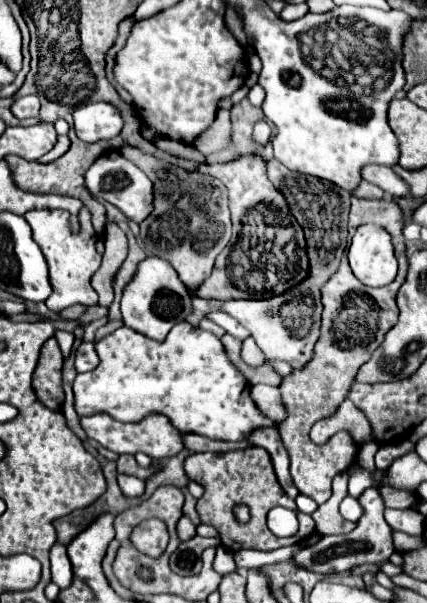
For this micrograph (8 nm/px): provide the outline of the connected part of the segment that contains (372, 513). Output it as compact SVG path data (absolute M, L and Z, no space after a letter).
M368 488L359 496L361 506L365 508L361 520L357 522L357 528L349 534L341 536L323 536L315 546L305 546L297 556L293 558L299 566L319 572L319 574L331 574L331 572L349 572L355 566L361 564L381 564L389 560L389 556L395 552L393 540L391 540L391 528L383 520L383 498L377 488Z

